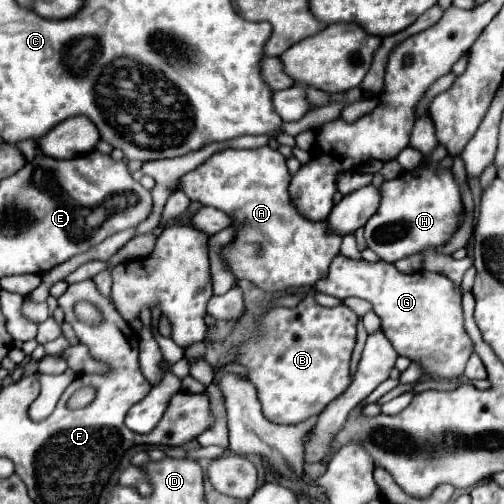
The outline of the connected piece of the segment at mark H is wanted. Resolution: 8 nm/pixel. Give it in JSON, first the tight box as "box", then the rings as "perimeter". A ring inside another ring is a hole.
{"box":[364,158,462,262],"perimeter":[[[428,158],[422,166],[380,186],[380,206],[364,226],[368,248],[374,250],[384,262],[396,262],[410,254],[418,254],[426,246],[442,246],[456,232],[462,198],[452,172],[438,170],[434,162],[428,162]]]}

